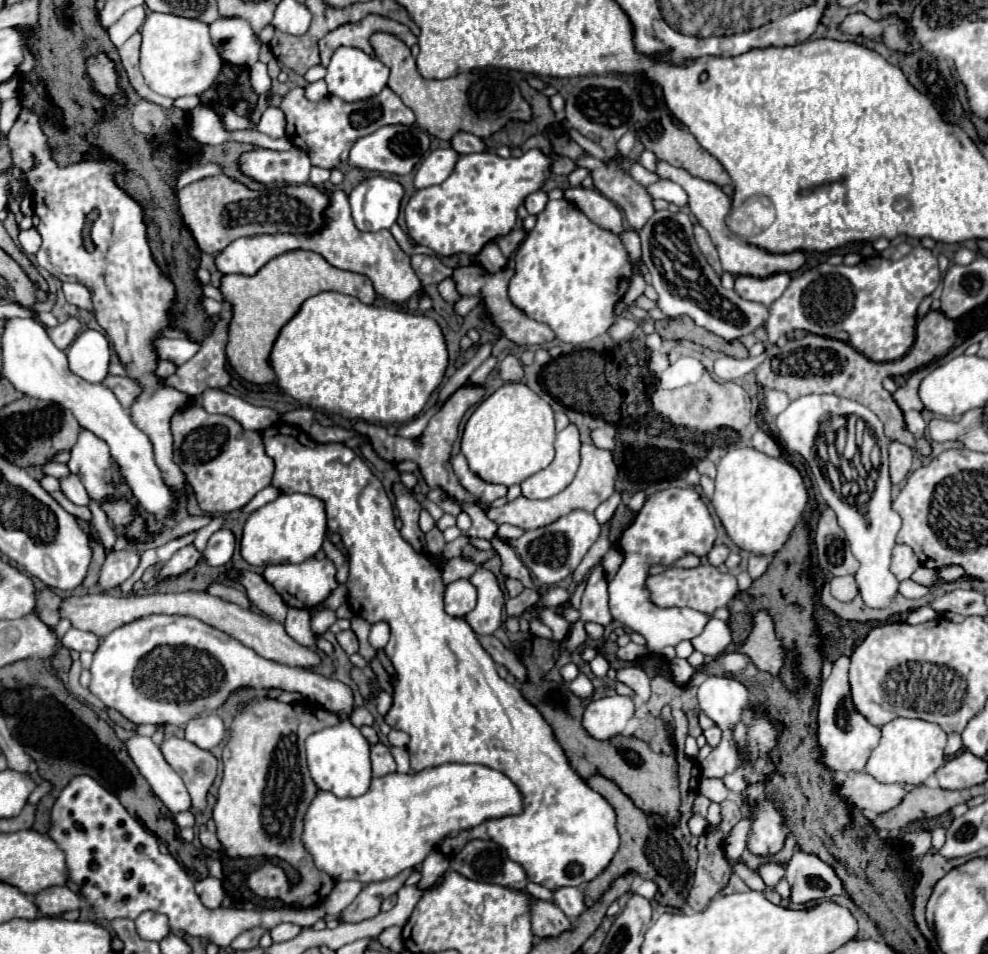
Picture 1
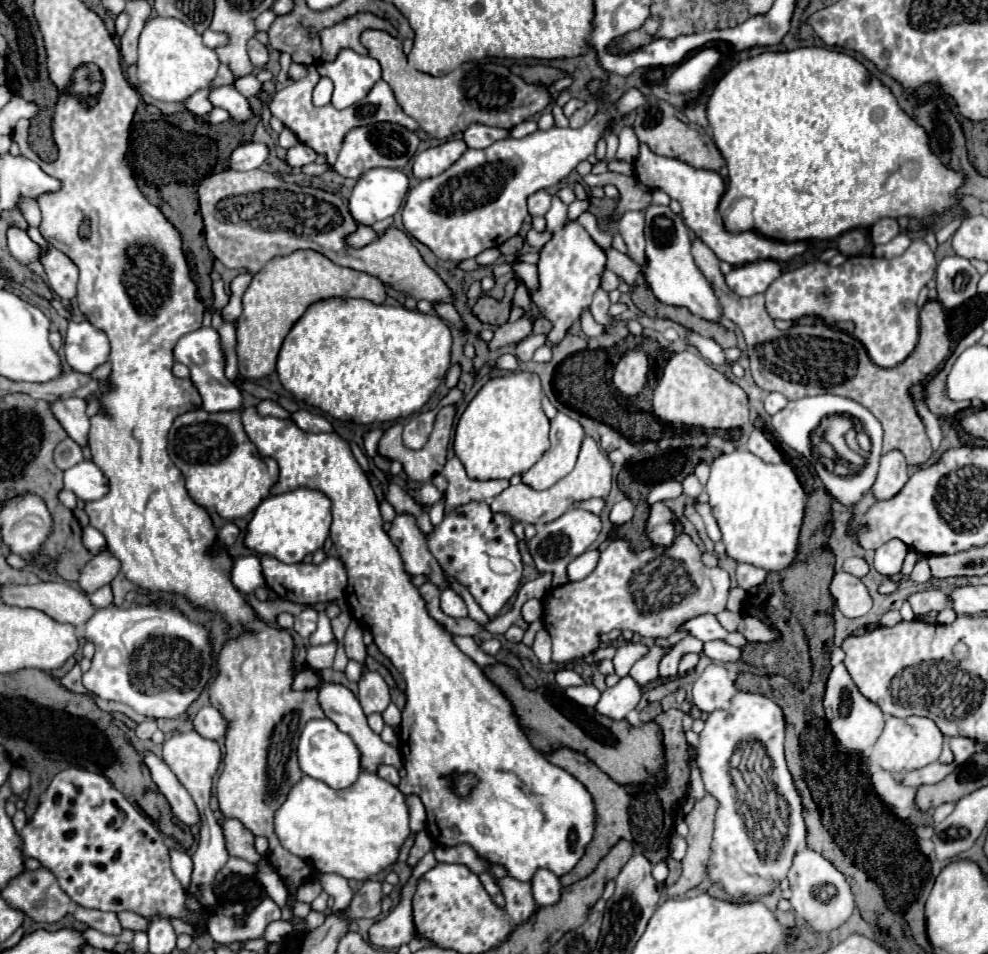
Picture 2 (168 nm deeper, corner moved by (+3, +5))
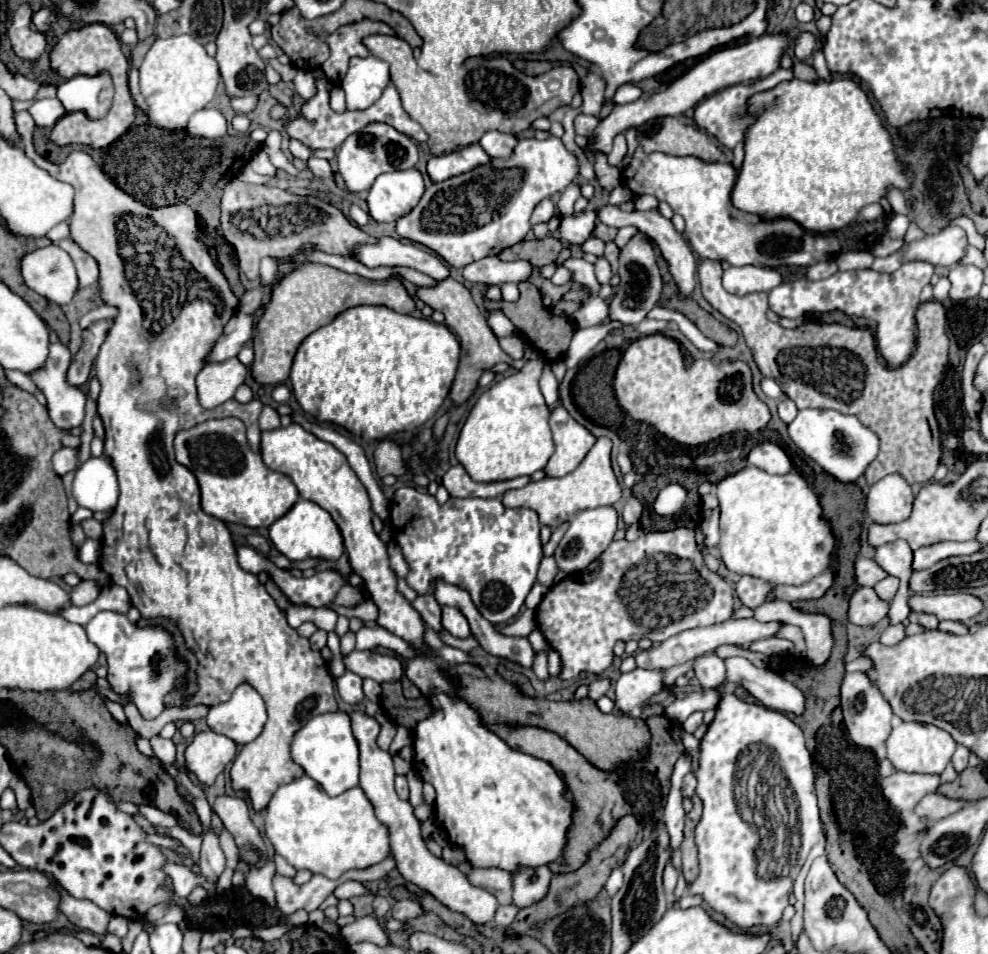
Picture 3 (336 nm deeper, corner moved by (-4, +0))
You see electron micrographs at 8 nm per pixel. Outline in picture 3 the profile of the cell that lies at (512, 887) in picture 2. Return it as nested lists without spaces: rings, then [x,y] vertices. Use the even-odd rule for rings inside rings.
[[[472,868],[468,880],[496,896],[500,904],[512,904],[512,874],[498,868]]]

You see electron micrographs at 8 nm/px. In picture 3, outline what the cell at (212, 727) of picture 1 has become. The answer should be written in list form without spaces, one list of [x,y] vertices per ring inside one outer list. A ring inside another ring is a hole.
[[[242,684],[236,688],[228,702],[210,708],[206,722],[210,730],[214,730],[216,734],[224,734],[238,746],[248,744],[264,728],[266,722],[264,700],[252,686]]]

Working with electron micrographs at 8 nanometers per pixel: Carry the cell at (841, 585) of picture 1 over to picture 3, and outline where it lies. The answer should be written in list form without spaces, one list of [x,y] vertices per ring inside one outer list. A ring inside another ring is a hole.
[[[860,586],[854,590],[850,596],[850,610],[848,610],[848,620],[856,626],[872,626],[880,622],[888,614],[888,604],[882,602],[874,588]]]

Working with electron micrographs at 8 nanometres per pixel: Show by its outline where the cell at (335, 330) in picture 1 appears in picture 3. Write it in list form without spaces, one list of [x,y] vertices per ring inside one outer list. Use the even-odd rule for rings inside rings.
[[[354,306],[304,338],[294,356],[290,382],[299,406],[318,422],[344,426],[364,440],[382,440],[402,430],[414,430],[434,416],[452,388],[458,362],[460,344],[448,326],[398,314],[386,306]]]

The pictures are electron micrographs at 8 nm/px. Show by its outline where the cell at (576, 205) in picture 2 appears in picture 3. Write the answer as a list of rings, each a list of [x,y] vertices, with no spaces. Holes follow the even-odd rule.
[[[606,204],[606,206],[600,210],[598,218],[600,218],[600,222],[604,222],[604,224],[608,224],[608,226],[616,226],[616,228],[634,226],[634,228],[638,228],[640,232],[644,232],[650,240],[654,240],[654,242],[658,244],[658,248],[660,248],[664,260],[668,262],[668,270],[670,270],[670,274],[672,274],[672,278],[674,278],[674,282],[676,282],[676,286],[678,286],[680,298],[692,298],[692,292],[694,292],[696,286],[698,286],[698,280],[696,280],[696,256],[694,256],[694,252],[692,252],[688,240],[674,228],[672,220],[664,218],[656,208],[654,208],[654,210],[646,210],[646,212],[636,212],[636,210],[634,210],[634,212],[624,212],[624,210],[620,210],[620,208],[616,208],[616,206],[610,206],[610,204]]]

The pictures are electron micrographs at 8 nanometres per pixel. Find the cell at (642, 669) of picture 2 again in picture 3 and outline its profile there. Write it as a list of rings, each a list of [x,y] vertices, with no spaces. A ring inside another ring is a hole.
[[[746,618],[746,620],[728,620],[728,622],[722,622],[722,624],[708,626],[708,628],[694,628],[694,630],[688,630],[688,632],[680,632],[680,634],[664,640],[662,644],[652,646],[650,650],[638,652],[636,654],[636,664],[640,668],[644,668],[644,670],[662,670],[662,672],[666,672],[672,666],[678,666],[678,664],[690,662],[690,660],[694,660],[694,658],[698,658],[702,654],[714,652],[714,648],[718,648],[722,644],[734,644],[734,646],[740,646],[740,648],[748,648],[748,644],[754,642],[754,640],[774,636],[780,626],[782,626],[780,622],[760,624],[754,618]]]

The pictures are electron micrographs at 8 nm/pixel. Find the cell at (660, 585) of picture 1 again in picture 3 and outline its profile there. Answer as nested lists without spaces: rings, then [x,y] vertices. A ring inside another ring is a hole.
[[[690,528],[642,534],[634,542],[616,540],[602,552],[600,562],[602,566],[596,580],[582,582],[578,576],[570,576],[554,584],[536,608],[538,630],[544,634],[548,644],[560,654],[562,660],[562,670],[558,678],[570,680],[576,678],[580,672],[604,672],[612,664],[610,654],[616,640],[628,642],[648,638],[652,642],[664,642],[684,630],[714,626],[732,616],[734,592],[722,576],[708,570],[702,552],[694,540],[694,530]]]

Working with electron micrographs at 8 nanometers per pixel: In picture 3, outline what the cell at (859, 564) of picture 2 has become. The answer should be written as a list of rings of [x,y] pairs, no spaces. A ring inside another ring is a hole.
[[[856,558],[854,562],[854,572],[856,572],[856,582],[860,586],[874,586],[888,574],[870,558]]]

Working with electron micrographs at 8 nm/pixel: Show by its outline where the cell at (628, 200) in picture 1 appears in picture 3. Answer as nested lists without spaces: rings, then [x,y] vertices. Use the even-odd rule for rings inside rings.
[[[636,232],[630,238],[630,242],[620,250],[620,286],[616,288],[614,298],[610,302],[612,310],[610,320],[620,320],[626,326],[636,326],[658,304],[660,292],[662,292],[662,278],[658,272],[652,242],[642,232]]]

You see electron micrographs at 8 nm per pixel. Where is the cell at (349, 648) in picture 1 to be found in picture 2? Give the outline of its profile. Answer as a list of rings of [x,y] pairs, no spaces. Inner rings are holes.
[[[353,621],[345,633],[345,639],[343,639],[343,645],[345,645],[345,651],[347,651],[347,657],[357,661],[357,663],[365,663],[365,657],[367,657],[367,651],[365,651],[365,643],[361,639],[363,635],[363,629],[357,621]]]

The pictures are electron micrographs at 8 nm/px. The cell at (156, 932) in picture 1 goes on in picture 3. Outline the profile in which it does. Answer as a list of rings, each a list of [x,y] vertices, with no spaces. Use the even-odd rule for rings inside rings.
[[[112,916],[112,920],[110,920],[110,924],[108,924],[108,930],[112,932],[112,934],[116,934],[116,936],[126,936],[126,932],[128,932],[128,920],[126,918],[122,918],[122,916]]]

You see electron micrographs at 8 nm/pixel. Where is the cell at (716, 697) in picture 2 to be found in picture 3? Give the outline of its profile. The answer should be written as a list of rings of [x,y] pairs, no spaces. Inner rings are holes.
[[[716,654],[700,656],[694,660],[694,672],[704,690],[718,690],[718,694],[724,694],[724,684],[726,684],[726,668],[724,660],[718,658]]]

